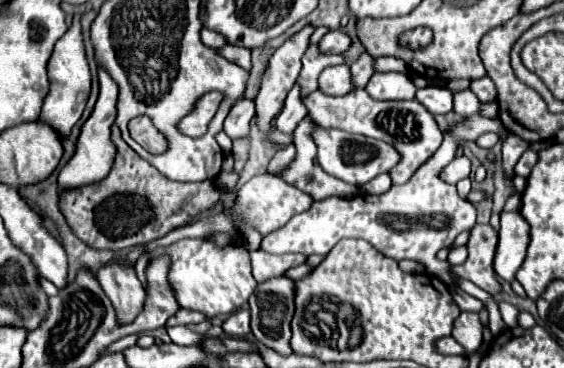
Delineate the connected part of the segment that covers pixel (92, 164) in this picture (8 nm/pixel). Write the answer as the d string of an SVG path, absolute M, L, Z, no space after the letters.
M99 64L99 86L101 86L99 100L95 104L93 114L89 116L89 120L81 128L81 136L77 140L77 150L75 150L73 158L59 172L59 188L83 186L87 182L91 184L91 182L103 180L113 166L115 146L109 140L109 134L111 134L111 124L115 122L115 116L117 116L117 94L119 94L119 90L117 90L117 82L113 82L113 78L109 78L109 74L105 72L105 68L101 64Z

